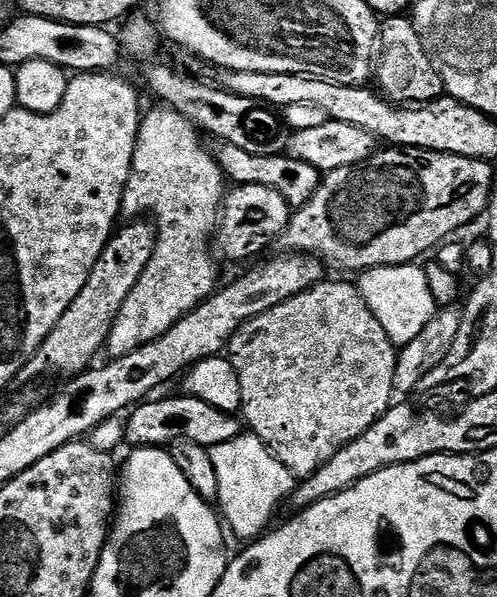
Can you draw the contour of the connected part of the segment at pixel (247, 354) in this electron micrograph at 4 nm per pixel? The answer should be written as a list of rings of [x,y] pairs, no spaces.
[[[324,280],[316,284],[312,290],[306,290],[277,304],[277,308],[269,308],[269,312],[261,312],[261,316],[246,322],[231,337],[229,359],[241,384],[241,418],[246,429],[257,435],[270,448],[271,454],[277,456],[277,460],[281,460],[281,464],[285,464],[285,468],[289,468],[289,472],[299,480],[308,478],[310,474],[317,472],[317,468],[325,465],[338,450],[345,448],[345,444],[357,440],[357,436],[361,436],[361,432],[365,432],[391,407],[393,404],[391,394],[396,393],[395,369],[399,359],[396,343],[389,340],[385,328],[381,328],[381,320],[377,320],[377,316],[373,316],[373,312],[365,304],[359,287],[354,281],[330,282],[330,280]]]

